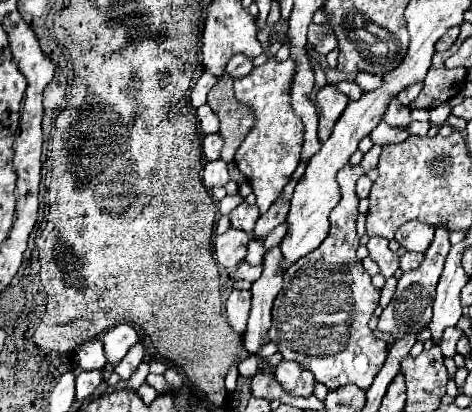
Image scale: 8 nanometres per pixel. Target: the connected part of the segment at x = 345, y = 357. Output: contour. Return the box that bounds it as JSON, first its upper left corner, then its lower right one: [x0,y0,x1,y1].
[269,165,387,389]

